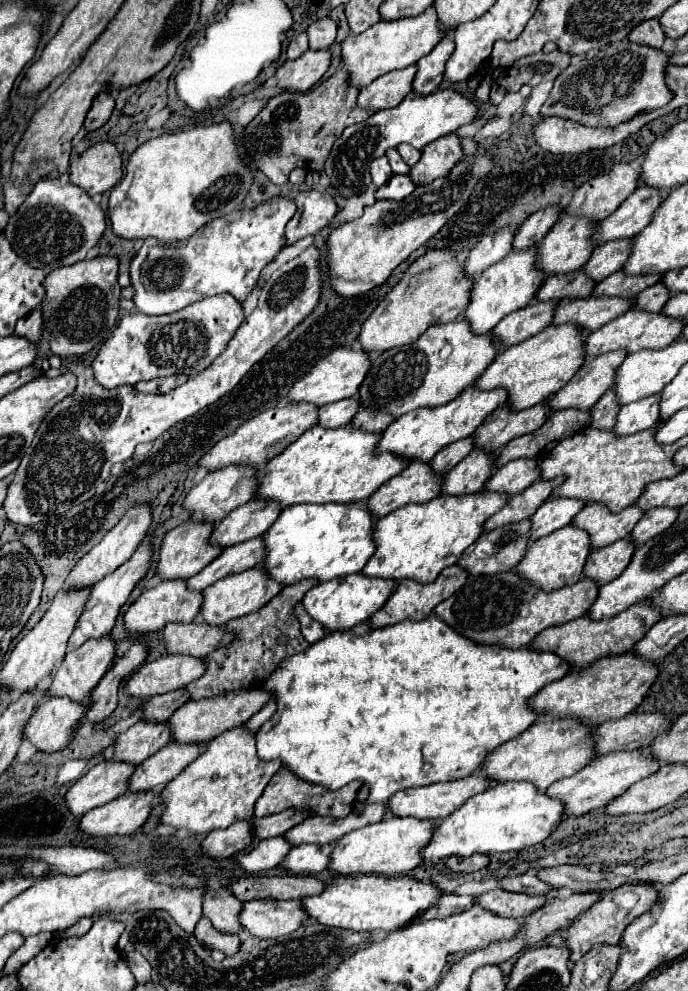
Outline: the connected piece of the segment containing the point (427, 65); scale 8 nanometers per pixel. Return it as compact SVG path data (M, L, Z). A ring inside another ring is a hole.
M452 34L442 38L436 48L418 60L418 72L416 72L416 78L414 78L414 92L416 94L432 94L442 78L444 78L444 62L448 60L448 54L452 54L452 50L456 48L456 44L452 42Z

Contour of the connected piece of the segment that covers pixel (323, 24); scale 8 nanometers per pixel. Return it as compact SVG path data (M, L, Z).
M320 18L320 20L316 20L308 26L306 34L310 38L310 48L312 50L330 48L334 38L336 38L336 22L332 18Z

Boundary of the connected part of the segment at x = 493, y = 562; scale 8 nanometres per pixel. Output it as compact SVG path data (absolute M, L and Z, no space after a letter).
M522 520L516 524L508 524L486 532L488 542L492 542L492 554L484 560L478 560L474 554L474 546L470 546L460 558L460 566L470 574L496 574L512 570L518 560L526 554L526 546L530 546L530 520Z

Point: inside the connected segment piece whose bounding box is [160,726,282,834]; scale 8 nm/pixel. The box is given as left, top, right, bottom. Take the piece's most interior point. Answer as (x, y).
(221, 786)

